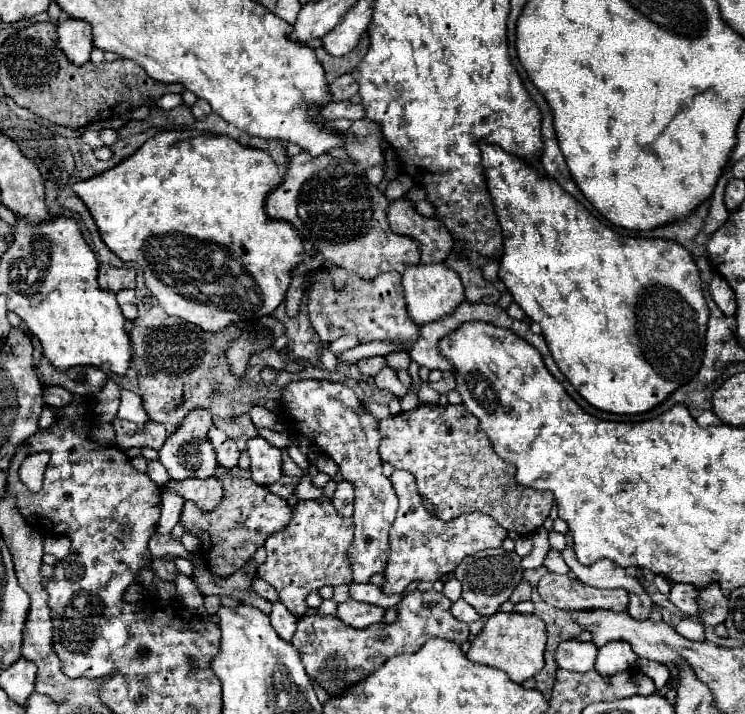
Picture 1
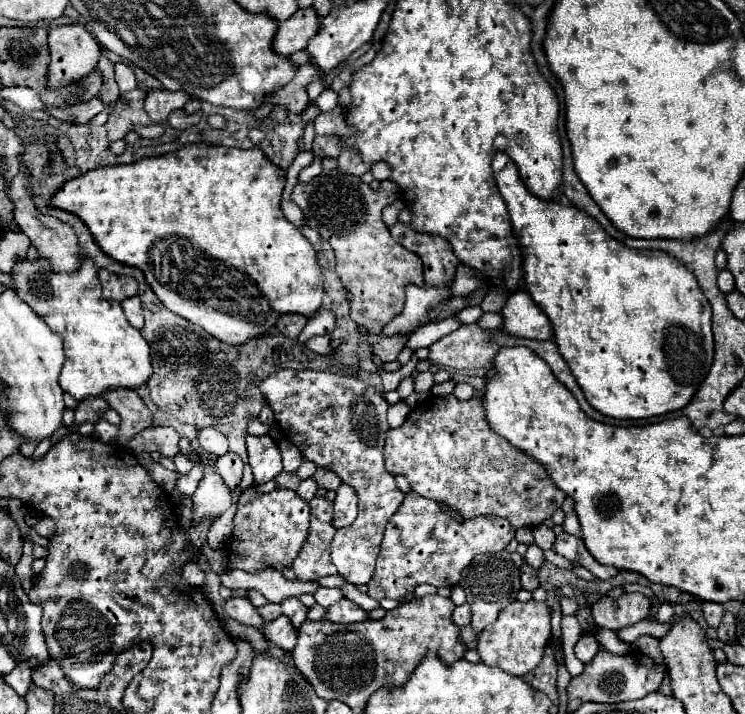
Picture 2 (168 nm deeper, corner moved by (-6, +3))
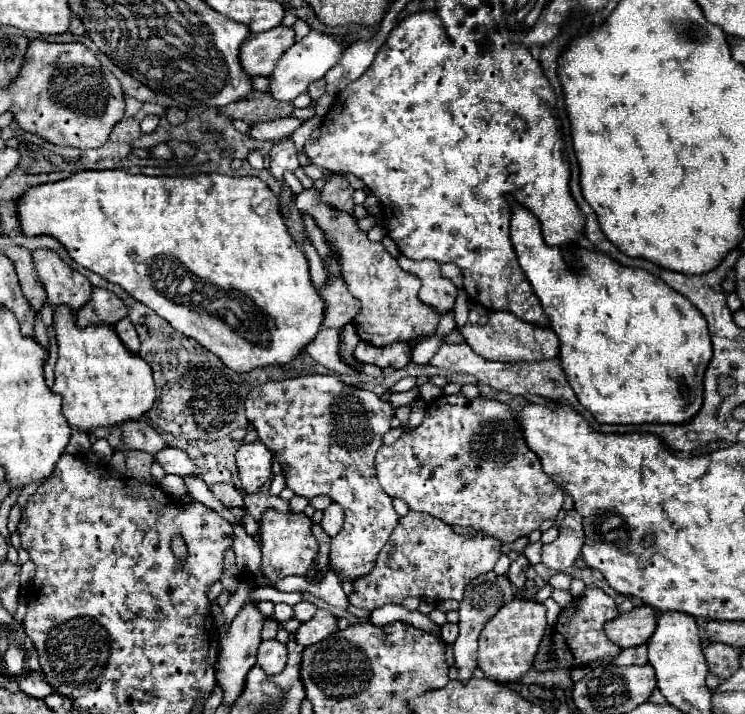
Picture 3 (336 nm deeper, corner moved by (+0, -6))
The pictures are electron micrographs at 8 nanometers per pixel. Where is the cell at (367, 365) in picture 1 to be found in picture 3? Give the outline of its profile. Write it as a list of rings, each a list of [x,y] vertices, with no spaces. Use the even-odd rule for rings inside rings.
[[[360,342],[354,348],[354,356],[360,362],[376,364],[378,368],[404,368],[410,362],[410,346],[408,342],[398,342],[398,344],[388,344],[386,348],[370,346],[366,342]]]

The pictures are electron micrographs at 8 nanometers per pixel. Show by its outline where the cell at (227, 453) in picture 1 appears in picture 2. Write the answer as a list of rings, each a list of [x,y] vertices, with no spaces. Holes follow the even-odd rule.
[[[226,453],[216,459],[216,471],[230,491],[234,491],[240,485],[242,469],[244,469],[244,463],[236,453]]]

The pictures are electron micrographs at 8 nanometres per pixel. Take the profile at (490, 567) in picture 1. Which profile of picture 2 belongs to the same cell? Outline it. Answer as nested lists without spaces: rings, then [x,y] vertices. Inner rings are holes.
[[[500,551],[496,555],[482,555],[476,557],[466,569],[464,575],[460,579],[460,587],[466,593],[466,601],[470,603],[472,609],[472,629],[476,633],[484,631],[486,625],[490,625],[492,621],[496,621],[498,613],[512,603],[512,599],[516,599],[518,591],[520,591],[520,567],[524,563],[524,557],[518,553],[508,553],[508,551]]]

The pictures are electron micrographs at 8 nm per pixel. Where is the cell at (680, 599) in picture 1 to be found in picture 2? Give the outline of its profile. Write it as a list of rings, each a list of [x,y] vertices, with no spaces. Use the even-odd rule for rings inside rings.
[[[702,603],[702,611],[704,611],[704,619],[706,619],[706,623],[710,625],[710,627],[718,627],[720,625],[720,619],[722,619],[722,615],[724,615],[724,609],[722,609],[722,605],[718,605],[718,603]]]

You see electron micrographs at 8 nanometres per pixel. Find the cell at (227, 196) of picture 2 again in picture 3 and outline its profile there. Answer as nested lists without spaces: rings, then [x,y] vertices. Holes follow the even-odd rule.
[[[84,170],[76,172],[66,180],[48,182],[36,188],[30,188],[18,202],[18,216],[22,222],[22,232],[26,236],[50,234],[60,240],[60,244],[68,250],[76,264],[100,274],[112,284],[120,284],[128,294],[132,294],[138,302],[152,308],[158,316],[162,316],[174,330],[194,338],[206,350],[216,354],[228,368],[236,372],[250,372],[268,364],[286,364],[290,362],[320,330],[324,318],[324,300],[318,296],[310,282],[308,262],[304,252],[296,246],[290,236],[284,220],[278,212],[278,198],[268,188],[268,184],[256,176],[226,176],[226,174],[196,174],[196,176],[146,176],[146,174],[128,174],[124,170]]]

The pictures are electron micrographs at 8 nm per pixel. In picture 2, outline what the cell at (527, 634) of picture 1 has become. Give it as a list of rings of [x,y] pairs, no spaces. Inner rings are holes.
[[[512,601],[504,607],[494,623],[490,623],[478,637],[478,655],[486,665],[498,665],[512,675],[526,675],[542,661],[550,637],[550,607],[544,601]]]

